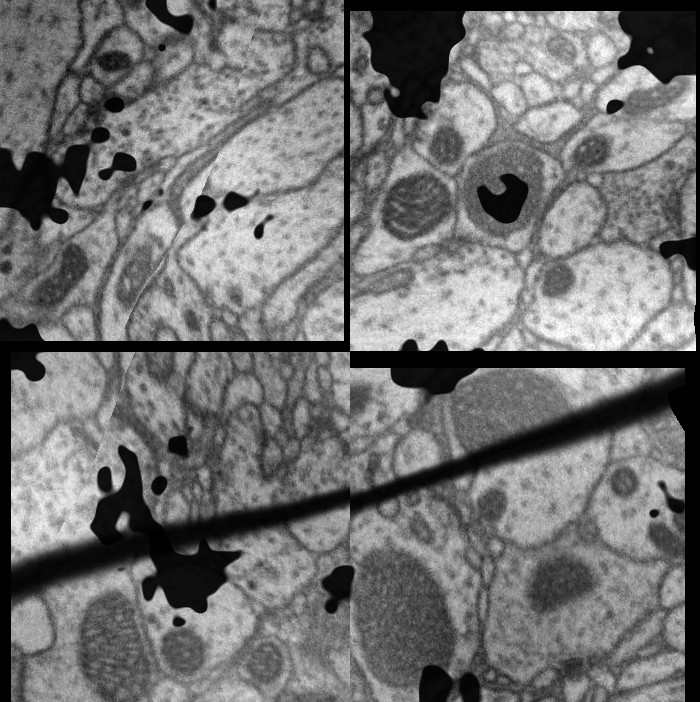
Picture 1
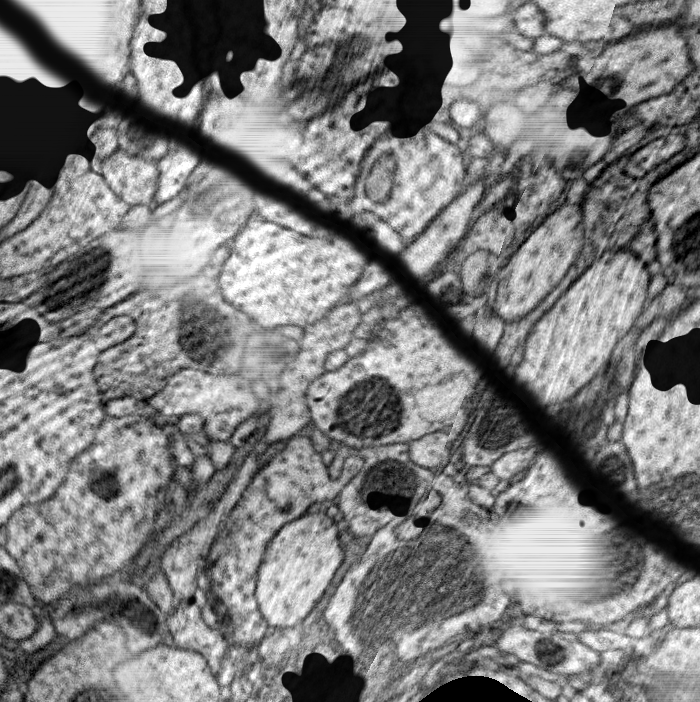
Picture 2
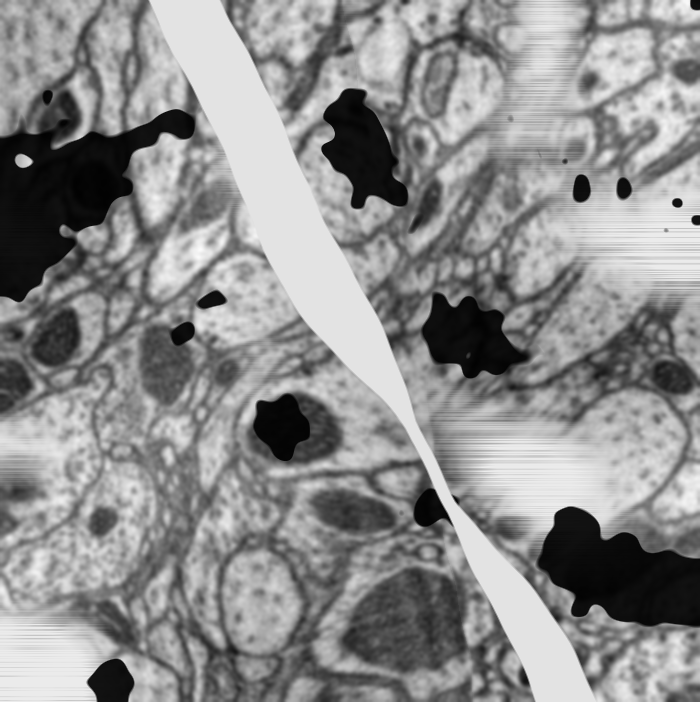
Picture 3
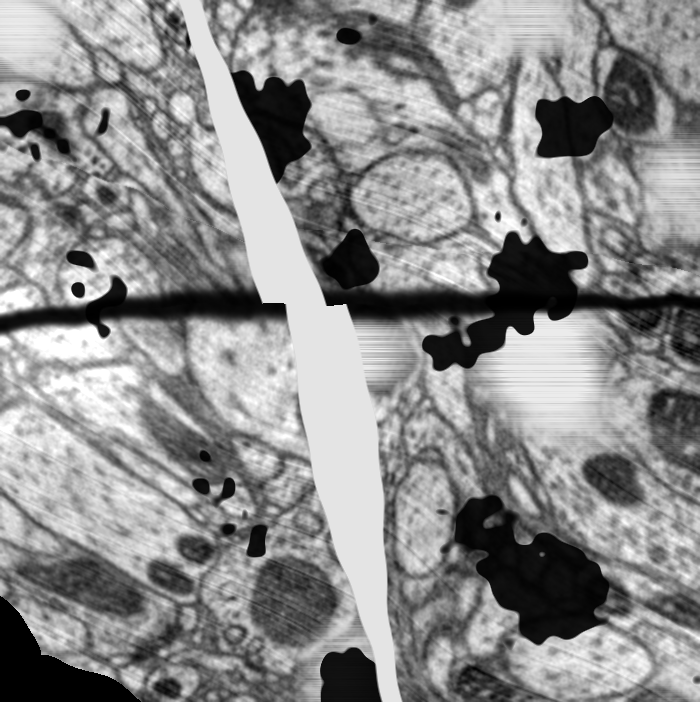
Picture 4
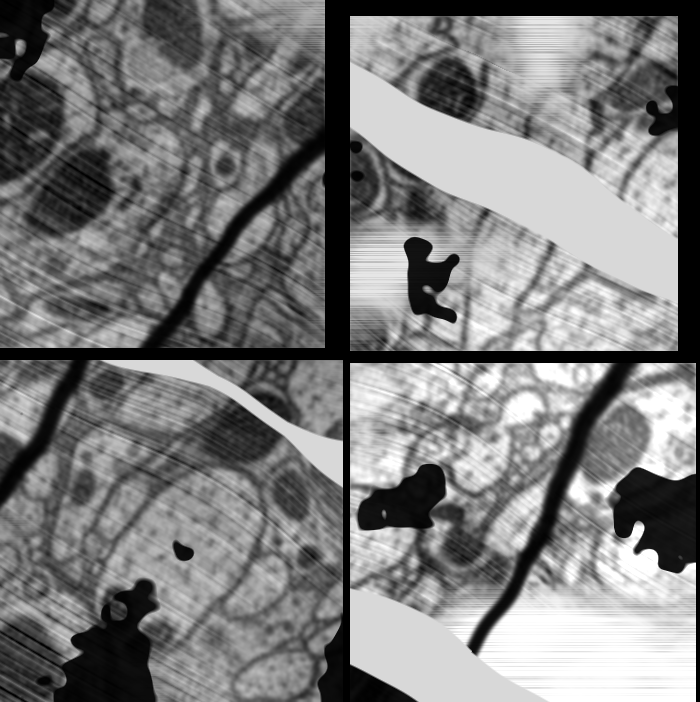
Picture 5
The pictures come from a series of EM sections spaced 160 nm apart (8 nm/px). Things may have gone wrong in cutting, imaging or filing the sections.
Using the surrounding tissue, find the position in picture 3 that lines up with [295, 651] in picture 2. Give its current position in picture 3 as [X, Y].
[272, 679]

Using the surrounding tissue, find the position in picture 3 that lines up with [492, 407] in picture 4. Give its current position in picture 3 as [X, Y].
[180, 488]

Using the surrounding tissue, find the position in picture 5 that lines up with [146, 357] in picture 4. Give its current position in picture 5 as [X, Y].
[105, 405]

